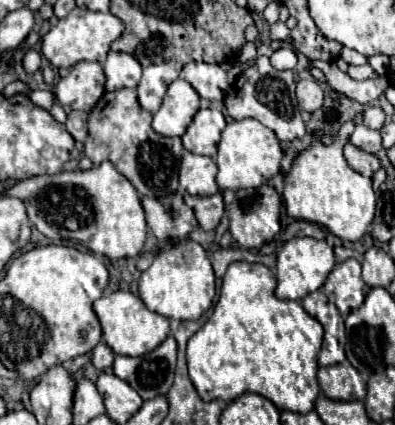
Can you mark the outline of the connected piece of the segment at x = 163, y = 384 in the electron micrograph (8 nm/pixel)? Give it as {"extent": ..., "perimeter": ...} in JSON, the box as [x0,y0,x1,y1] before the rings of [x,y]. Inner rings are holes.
{"extent":[112,336,178,400],"perimeter":[[[168,336],[158,348],[144,356],[116,356],[112,370],[118,378],[128,382],[142,400],[152,400],[170,390],[176,372],[176,352],[178,344]]]}

